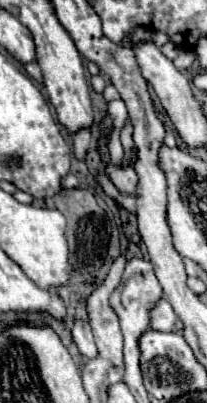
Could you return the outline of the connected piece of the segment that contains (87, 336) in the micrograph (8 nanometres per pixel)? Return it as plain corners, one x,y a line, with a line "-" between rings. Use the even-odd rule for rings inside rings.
77,320
73,324
73,340
77,344
77,348
81,350
81,354
85,358
95,358
97,356
97,346
95,346
95,340
93,340
93,332
91,332
91,326
87,320

